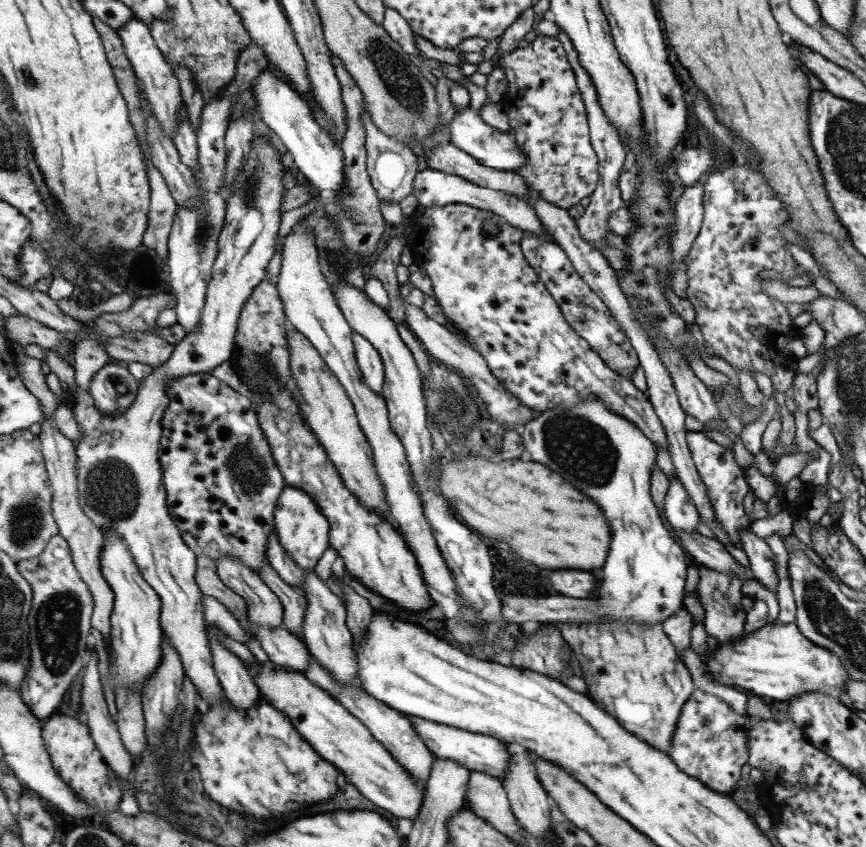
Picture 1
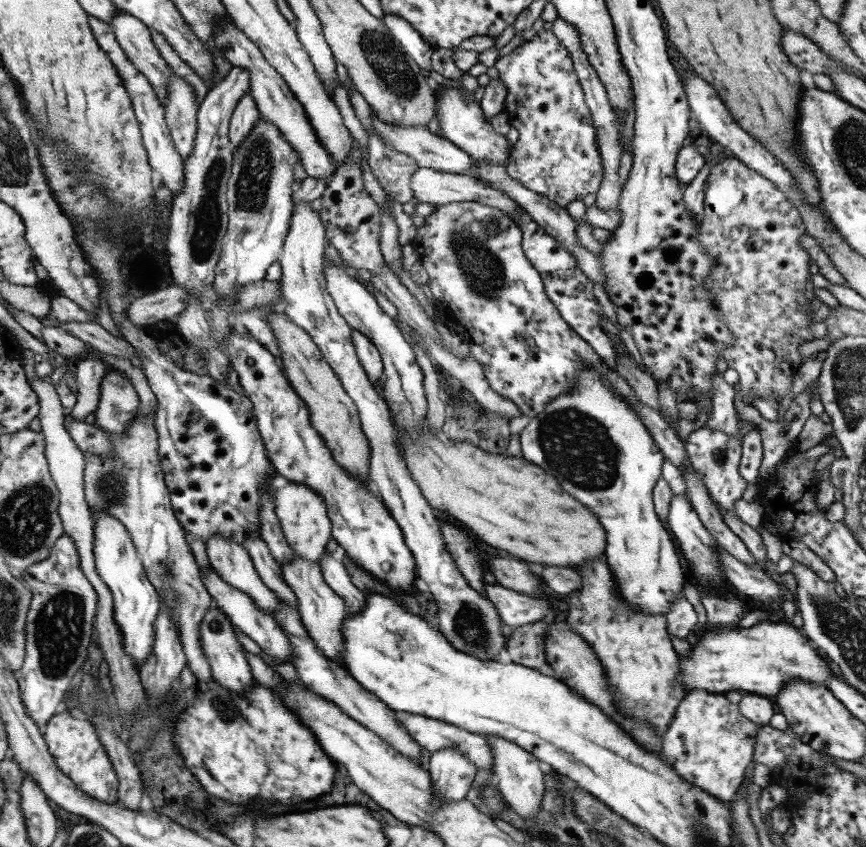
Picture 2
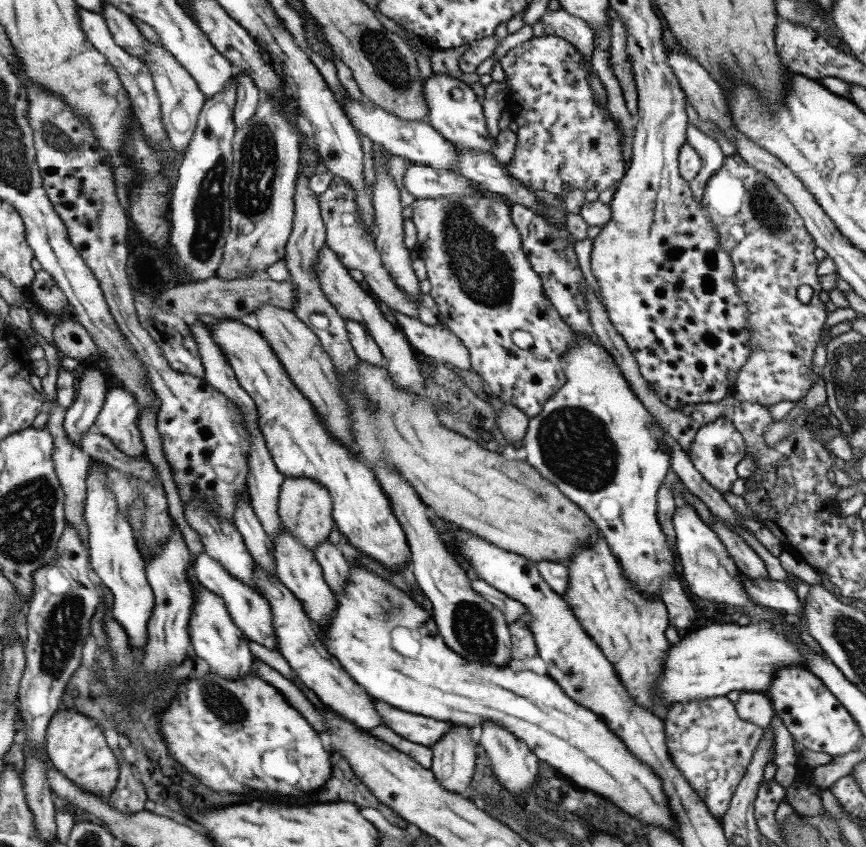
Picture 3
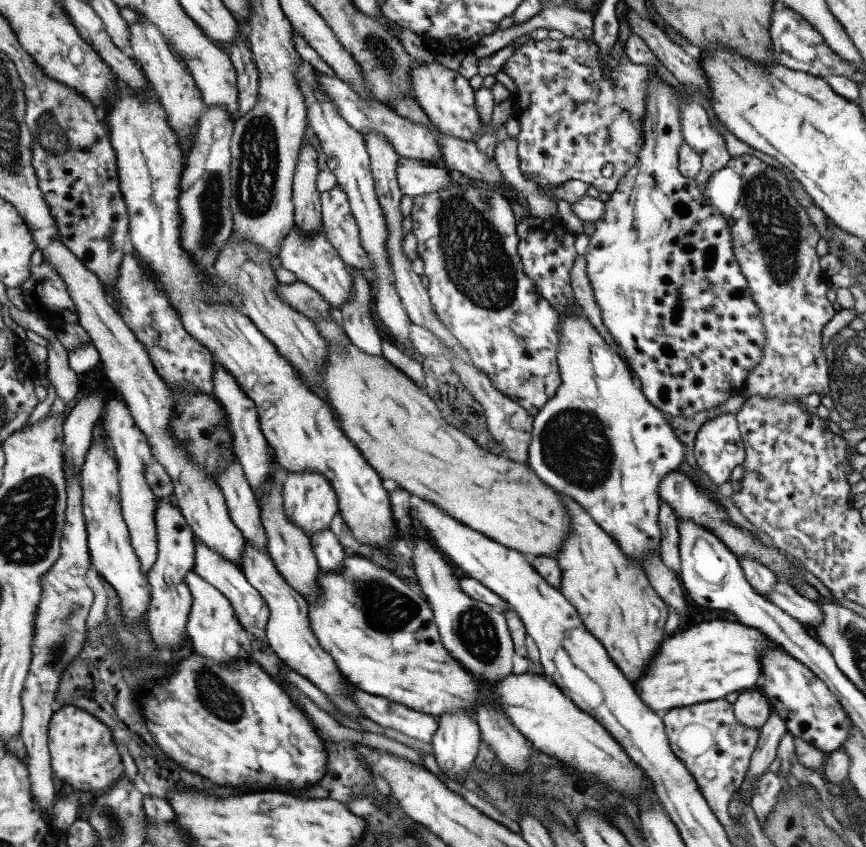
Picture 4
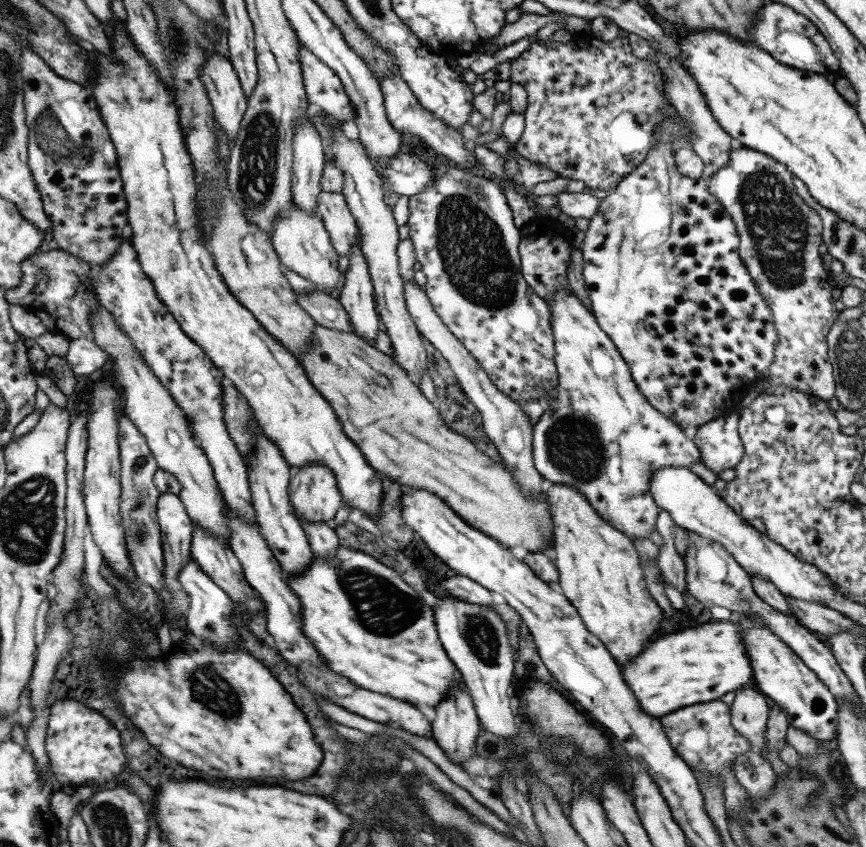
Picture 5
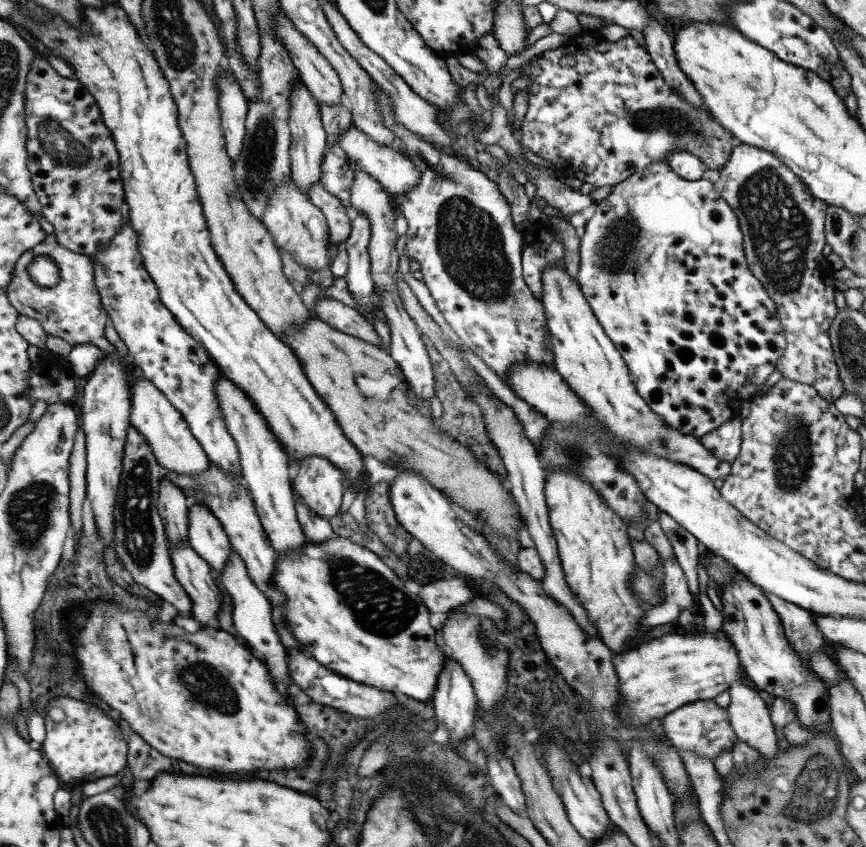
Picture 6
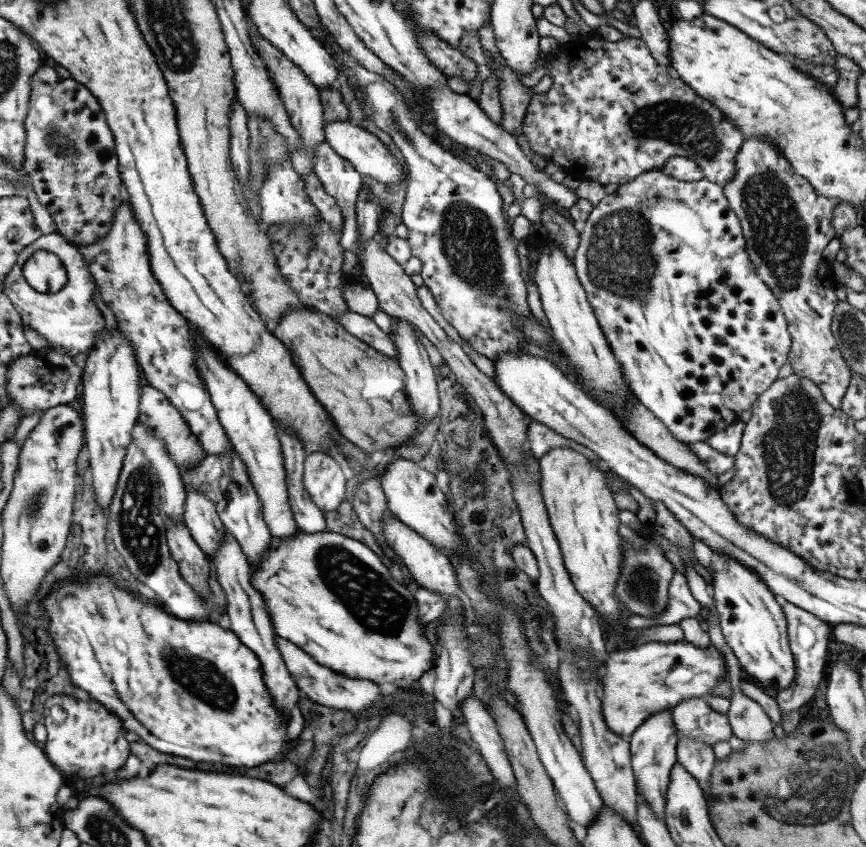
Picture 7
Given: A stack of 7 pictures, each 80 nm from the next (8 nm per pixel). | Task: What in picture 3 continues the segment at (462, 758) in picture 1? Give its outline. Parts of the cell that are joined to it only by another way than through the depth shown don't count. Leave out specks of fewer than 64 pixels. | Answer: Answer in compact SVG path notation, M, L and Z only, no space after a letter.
M374 700L374 707L383 726L390 728L397 736L428 749L450 730L448 722L403 712L382 700Z

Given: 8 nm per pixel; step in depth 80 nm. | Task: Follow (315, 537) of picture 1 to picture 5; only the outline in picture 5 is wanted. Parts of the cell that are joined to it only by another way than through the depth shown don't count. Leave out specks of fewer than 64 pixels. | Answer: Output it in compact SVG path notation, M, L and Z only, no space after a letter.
M308 464L288 480L289 502L294 515L308 522L331 523L336 510L342 506L341 493L338 491L333 473L323 464Z

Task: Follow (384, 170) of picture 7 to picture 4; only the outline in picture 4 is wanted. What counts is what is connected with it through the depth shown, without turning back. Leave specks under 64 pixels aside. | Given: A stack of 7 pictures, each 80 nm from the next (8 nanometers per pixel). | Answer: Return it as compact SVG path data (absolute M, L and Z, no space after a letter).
M404 156L396 162L395 176L399 190L410 197L432 194L452 185L452 173L443 165L426 164Z

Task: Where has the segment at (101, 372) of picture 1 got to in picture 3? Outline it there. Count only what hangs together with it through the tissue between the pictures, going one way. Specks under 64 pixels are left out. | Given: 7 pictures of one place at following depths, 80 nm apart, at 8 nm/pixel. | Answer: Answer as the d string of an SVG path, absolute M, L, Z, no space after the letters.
M109 380L107 383L107 390L105 400L100 411L94 420L96 430L104 434L112 443L130 459L139 461L145 460L145 449L141 443L139 430L137 429L138 420L138 405L135 400L127 394L125 388L121 388L119 383Z

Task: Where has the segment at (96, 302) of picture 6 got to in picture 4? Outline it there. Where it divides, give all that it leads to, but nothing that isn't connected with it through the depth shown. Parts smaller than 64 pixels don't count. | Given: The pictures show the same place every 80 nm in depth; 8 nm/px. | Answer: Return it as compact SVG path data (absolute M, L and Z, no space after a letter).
M41 260L39 266L29 264L29 276L19 288L26 310L47 322L53 332L68 324L77 324L76 308L55 267Z

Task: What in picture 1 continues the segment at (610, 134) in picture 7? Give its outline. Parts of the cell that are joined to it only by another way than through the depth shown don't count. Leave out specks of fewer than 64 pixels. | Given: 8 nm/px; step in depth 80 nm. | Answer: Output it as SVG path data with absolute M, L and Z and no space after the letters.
M537 34L527 46L513 49L495 65L501 67L508 82L499 103L507 115L508 126L513 129L518 147L521 147L526 156L524 158L526 163L521 168L511 171L525 179L526 186L533 189L543 200L559 208L569 209L596 189L598 160L590 146L586 110L573 71L562 49L562 43L556 37Z

